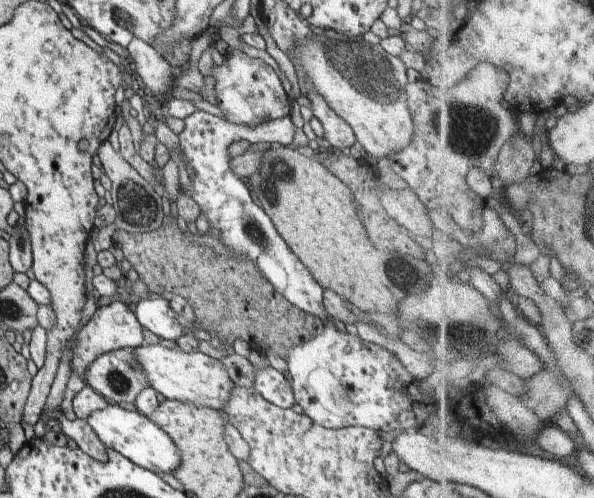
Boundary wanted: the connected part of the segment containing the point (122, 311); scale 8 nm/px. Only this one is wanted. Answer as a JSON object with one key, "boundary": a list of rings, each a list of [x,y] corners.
{"boundary":[[[117,299],[108,306],[98,307],[94,315],[90,318],[88,323],[79,330],[70,356],[67,357],[70,361],[70,370],[74,372],[83,381],[86,380],[86,370],[88,366],[92,366],[96,362],[96,358],[118,349],[135,349],[145,344],[144,334],[142,334],[142,325],[138,322],[132,309],[126,304]]]}

